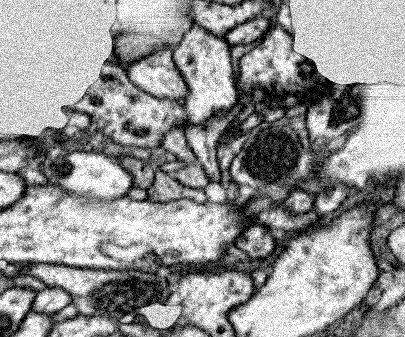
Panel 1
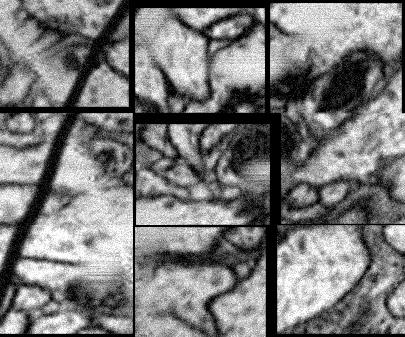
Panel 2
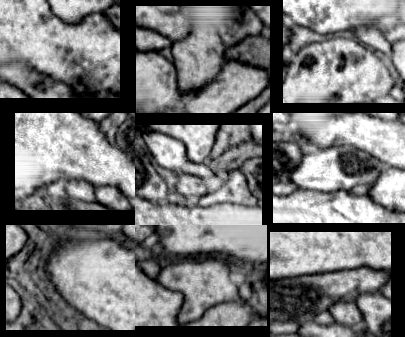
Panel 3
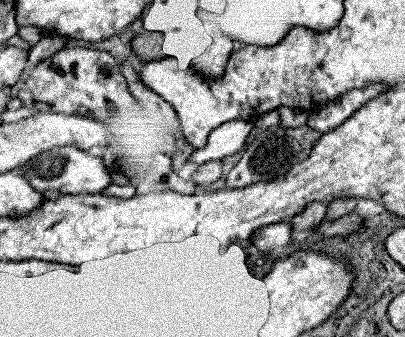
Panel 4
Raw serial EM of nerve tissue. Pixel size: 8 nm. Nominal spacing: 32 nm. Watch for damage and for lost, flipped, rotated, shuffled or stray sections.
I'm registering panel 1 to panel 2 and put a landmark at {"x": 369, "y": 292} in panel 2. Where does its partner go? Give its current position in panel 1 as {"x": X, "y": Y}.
{"x": 375, "y": 305}

